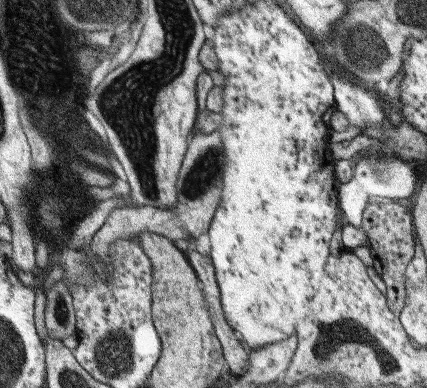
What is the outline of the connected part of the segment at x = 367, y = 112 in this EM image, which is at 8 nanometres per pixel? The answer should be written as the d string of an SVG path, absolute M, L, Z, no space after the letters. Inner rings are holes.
M334 68L332 72L332 80L336 87L336 108L349 122L348 129L341 133L334 132L332 135L332 140L340 143L342 140L350 141L358 134L365 135L360 129L374 127L376 122L382 122L384 112L374 90L360 88L342 80L340 76L336 76Z

